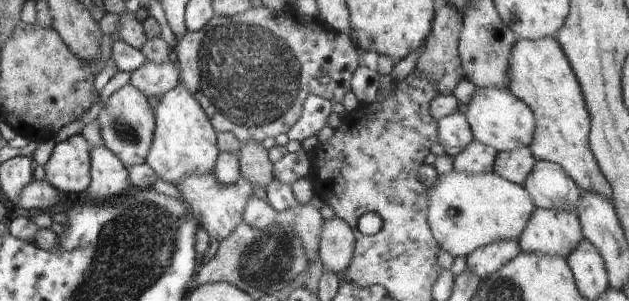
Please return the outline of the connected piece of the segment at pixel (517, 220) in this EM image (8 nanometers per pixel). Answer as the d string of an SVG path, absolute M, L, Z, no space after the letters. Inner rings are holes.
M453 170L438 175L436 184L428 189L427 221L430 232L441 249L454 258L467 258L476 248L484 248L492 242L519 241L534 210L536 206L523 186L493 172L462 174Z

